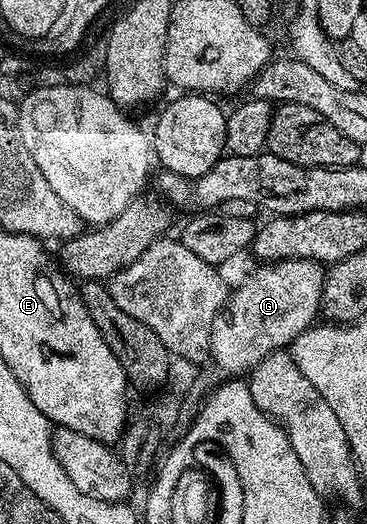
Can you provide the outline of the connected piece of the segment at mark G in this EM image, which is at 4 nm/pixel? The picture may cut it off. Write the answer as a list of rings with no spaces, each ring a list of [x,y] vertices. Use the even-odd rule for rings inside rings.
[[[279,260],[265,262],[257,267],[261,268],[255,269],[237,289],[232,289],[227,306],[211,322],[209,356],[225,378],[240,377],[237,376],[240,372],[248,373],[263,357],[288,349],[299,334],[314,327],[316,320],[313,319],[321,312],[326,269],[316,260]]]

